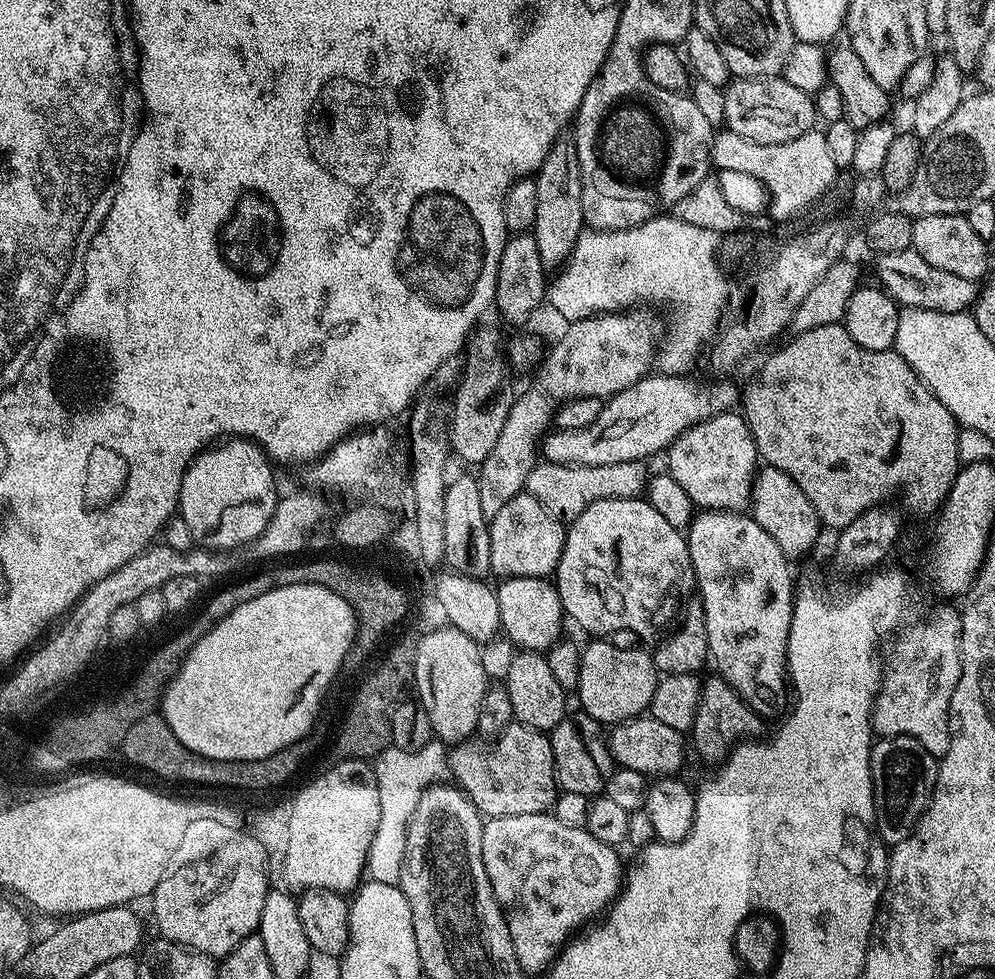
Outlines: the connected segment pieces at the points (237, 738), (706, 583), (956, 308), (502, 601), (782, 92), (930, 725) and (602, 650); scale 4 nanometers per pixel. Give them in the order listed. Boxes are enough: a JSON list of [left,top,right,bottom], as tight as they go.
[[162,584,352,760],[686,511,794,718],[876,248,978,314],[495,576,566,653],[723,78,817,142],[872,607,960,758],[575,638,658,726]]

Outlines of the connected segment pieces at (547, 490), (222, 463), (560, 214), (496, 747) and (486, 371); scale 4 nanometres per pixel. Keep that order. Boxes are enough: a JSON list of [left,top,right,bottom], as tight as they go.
[[526,460,650,522],[178,438,278,550],[530,138,585,269],[448,724,558,818],[448,327,514,466]]

